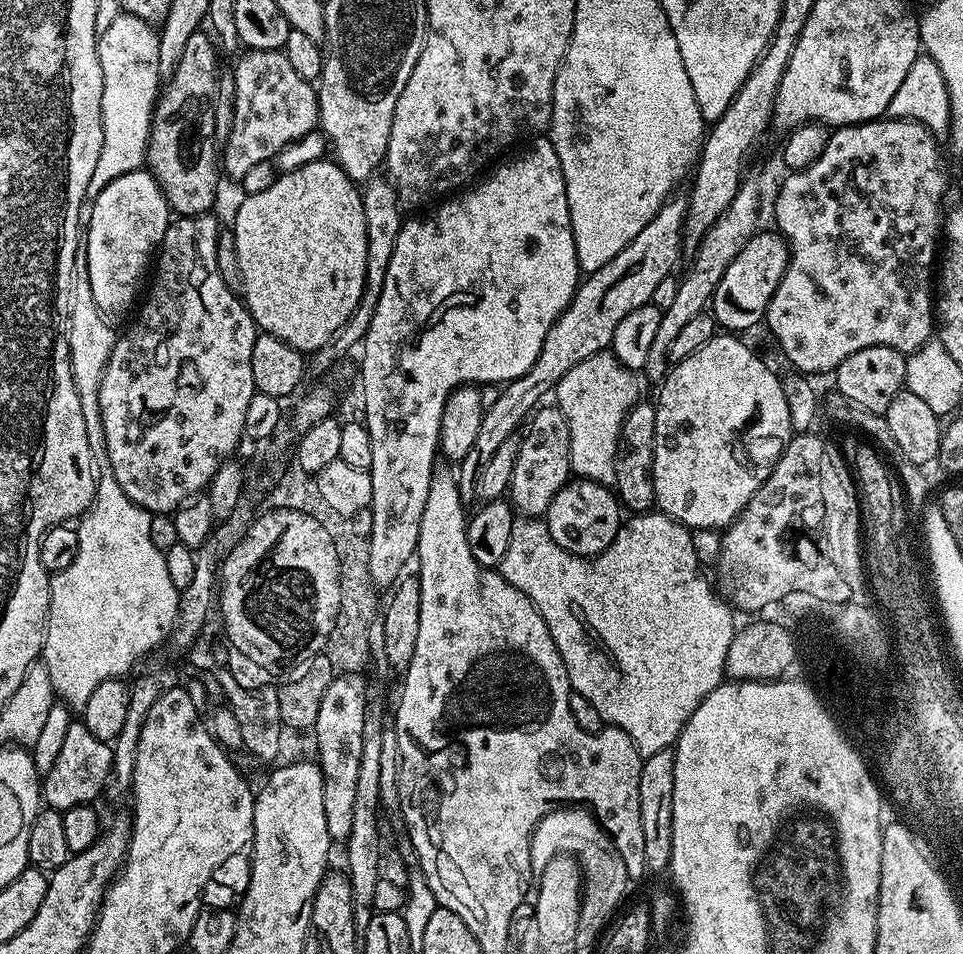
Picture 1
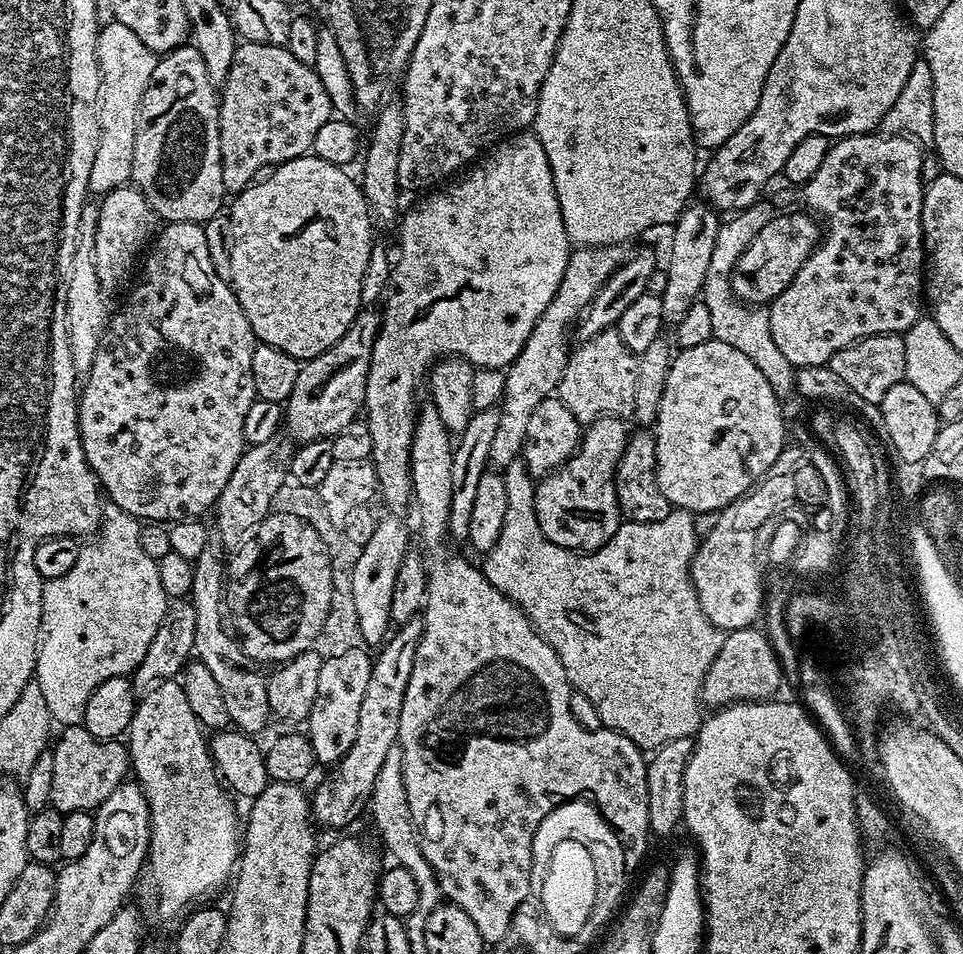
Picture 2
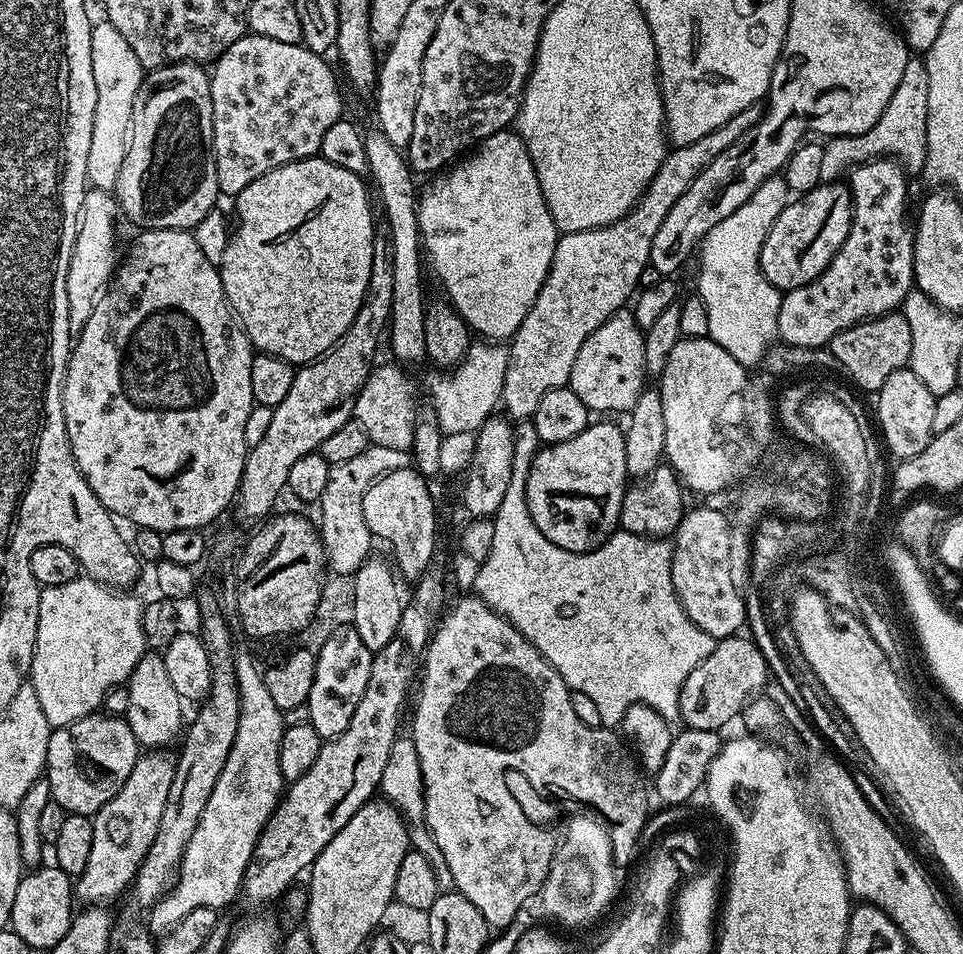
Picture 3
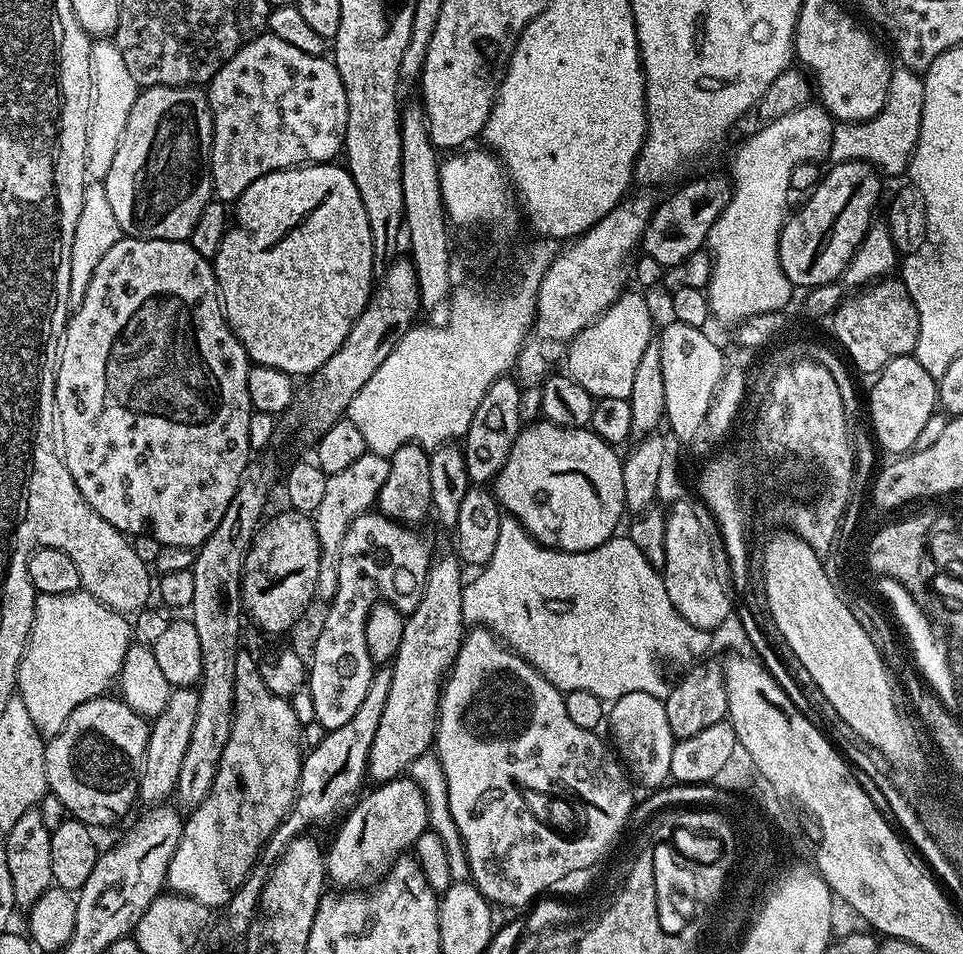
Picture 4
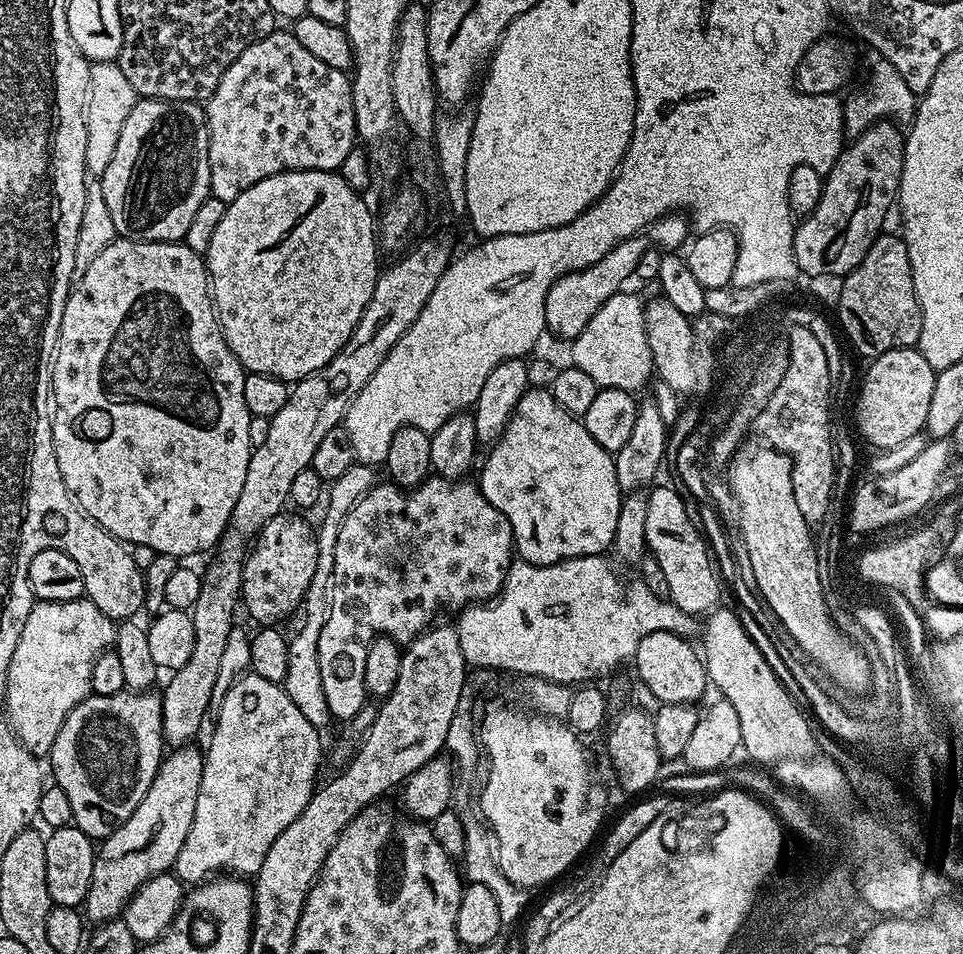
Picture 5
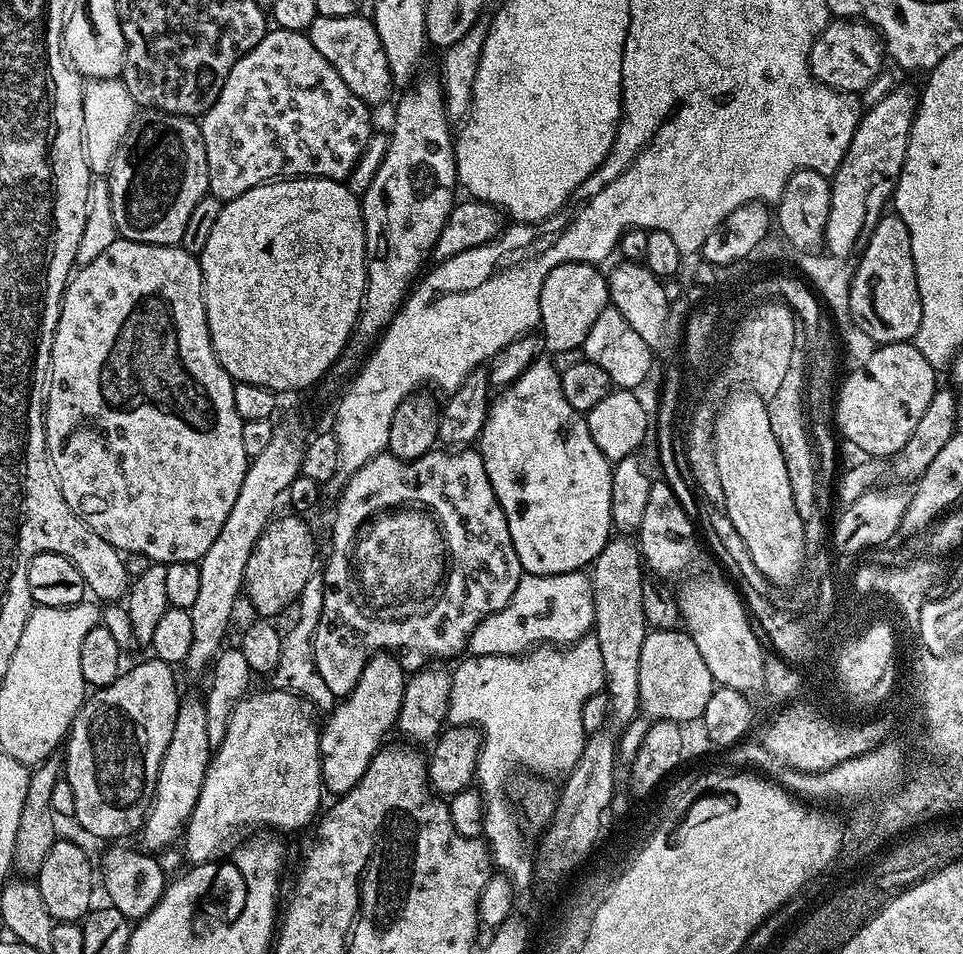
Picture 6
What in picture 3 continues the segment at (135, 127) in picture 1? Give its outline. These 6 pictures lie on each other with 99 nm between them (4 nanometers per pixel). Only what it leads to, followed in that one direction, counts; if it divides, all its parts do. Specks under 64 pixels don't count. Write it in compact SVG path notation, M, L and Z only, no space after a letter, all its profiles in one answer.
M104 18L100 24L93 24L90 38L90 58L94 70L94 90L96 105L94 106L94 134L90 134L90 154L86 154L86 174L89 185L98 191L111 193L118 182L118 174L122 171L122 162L126 162L128 140L132 136L132 115L134 114L134 98L144 80L146 69L138 62L134 50L130 50L130 42L118 34L111 22Z

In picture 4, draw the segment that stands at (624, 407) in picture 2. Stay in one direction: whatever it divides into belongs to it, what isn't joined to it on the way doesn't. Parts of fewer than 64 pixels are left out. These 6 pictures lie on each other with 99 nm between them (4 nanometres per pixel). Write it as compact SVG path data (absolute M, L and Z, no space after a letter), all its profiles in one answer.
M628 290L621 294L597 320L590 322L590 326L586 326L580 331L566 348L566 351L568 351L567 375L572 376L574 382L578 382L578 386L582 386L582 390L586 390L597 401L606 398L624 400L630 398L630 389L634 383L634 373L637 370L638 362L642 359L646 346L650 346L650 342L654 338L652 308L648 305L646 297L639 296L639 294L644 294L636 290L633 291Z

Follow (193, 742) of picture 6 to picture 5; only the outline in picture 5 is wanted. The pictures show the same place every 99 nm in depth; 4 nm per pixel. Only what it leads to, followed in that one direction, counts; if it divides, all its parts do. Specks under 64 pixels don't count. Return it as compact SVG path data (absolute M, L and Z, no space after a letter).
M196 746L173 747L161 759L154 782L150 782L150 790L146 790L142 802L138 802L138 810L134 810L118 830L99 841L92 885L82 905L89 921L117 919L128 905L129 898L151 876L175 867L178 852L193 825L198 786L204 769L204 752L192 747Z

